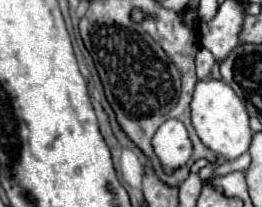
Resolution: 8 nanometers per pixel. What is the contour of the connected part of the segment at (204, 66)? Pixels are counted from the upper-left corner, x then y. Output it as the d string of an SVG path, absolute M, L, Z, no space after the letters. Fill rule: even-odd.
M200 47L198 53L196 53L196 77L198 77L198 81L202 81L202 79L206 79L210 75L210 69L212 69L214 63L216 61L214 61L212 53L208 49Z

